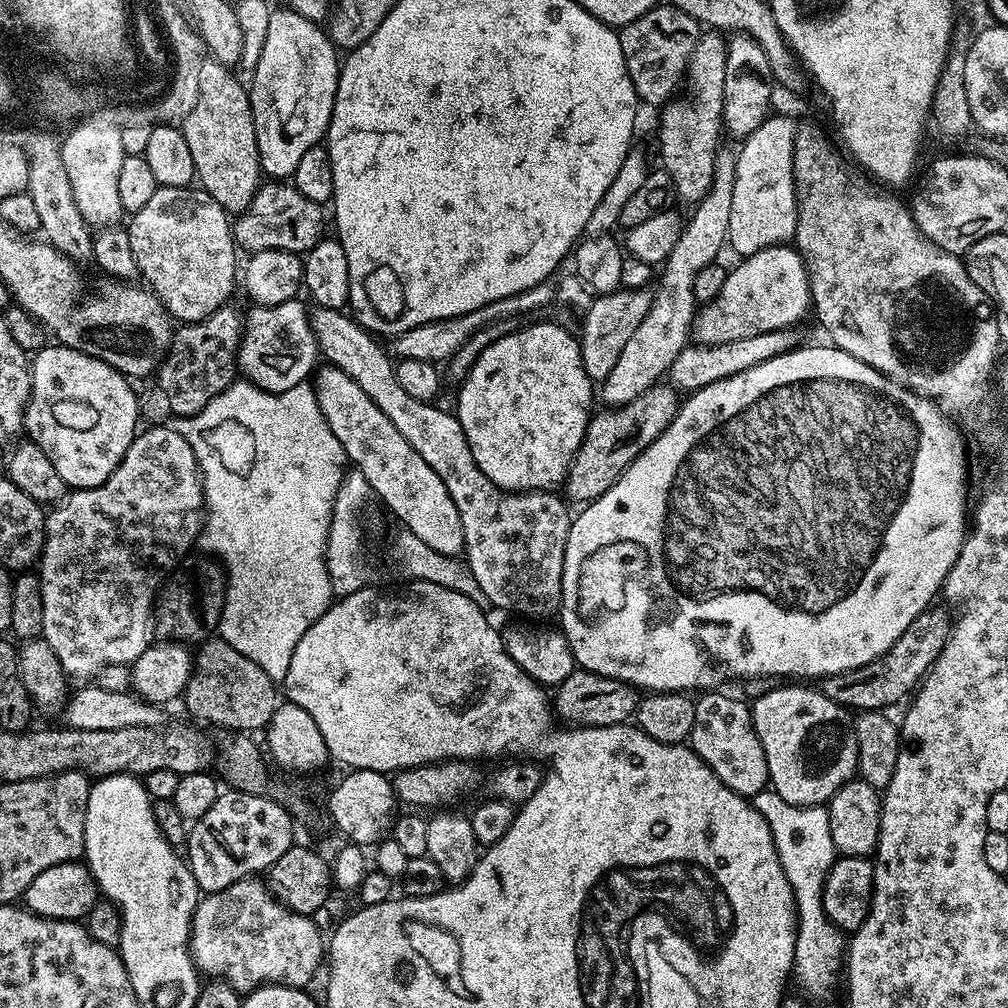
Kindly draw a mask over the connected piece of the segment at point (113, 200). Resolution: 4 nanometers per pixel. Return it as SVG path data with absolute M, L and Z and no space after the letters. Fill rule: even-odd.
M112 110L93 111L76 125L68 137L63 137L60 146L62 166L66 166L70 190L74 190L74 202L78 202L78 210L82 210L82 218L89 226L119 225L120 216L125 215L122 201L118 199L118 170L122 167L124 151L117 113L115 116Z

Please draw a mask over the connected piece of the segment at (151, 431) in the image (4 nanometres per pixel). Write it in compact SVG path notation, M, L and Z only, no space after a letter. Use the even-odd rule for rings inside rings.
M172 426L148 428L145 432L143 429L130 442L122 462L118 462L114 474L110 474L110 478L106 478L102 486L69 491L64 499L47 513L44 550L38 561L38 575L42 586L42 638L48 643L50 650L58 654L58 662L62 662L62 670L68 673L69 677L92 676L96 678L99 677L100 669L106 666L115 664L131 666L142 654L142 650L148 648L150 637L154 632L154 605L161 591L159 588L163 586L164 579L166 579L166 584L169 577L177 571L181 561L193 551L194 545L200 539L200 529L204 527L205 515L204 482L200 479L200 467L194 458L194 450L190 442L186 442L186 438L182 438L182 434L178 434Z

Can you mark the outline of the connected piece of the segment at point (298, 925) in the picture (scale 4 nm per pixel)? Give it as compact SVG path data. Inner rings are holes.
M249 878L247 880L234 882L234 886L230 886L221 892L207 893L207 895L201 899L200 903L196 905L196 909L192 915L192 937L190 938L188 946L192 949L192 960L196 964L197 973L203 974L208 978L225 980L231 988L235 988L236 991L241 994L252 992L264 984L285 984L291 988L307 989L309 987L308 983L315 978L316 971L318 971L319 968L321 971L322 965L326 960L326 940L323 935L320 937L320 932L316 929L316 922L313 917L292 912L285 904L281 904L280 901L272 895L271 888L268 887L263 879Z

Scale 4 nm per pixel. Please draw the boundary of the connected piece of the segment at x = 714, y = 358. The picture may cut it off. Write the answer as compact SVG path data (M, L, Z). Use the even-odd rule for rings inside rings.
M795 327L783 328L782 330L772 330L766 334L754 334L754 338L738 338L738 342L697 343L696 348L687 346L681 350L681 353L668 368L667 383L681 393L691 394L714 382L729 380L734 374L742 374L742 370L750 370L750 366L758 366L770 358L778 358L782 354L792 351L801 343L800 336L796 331Z

